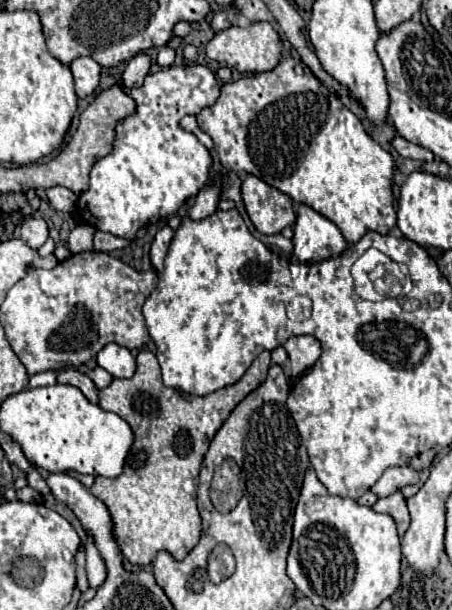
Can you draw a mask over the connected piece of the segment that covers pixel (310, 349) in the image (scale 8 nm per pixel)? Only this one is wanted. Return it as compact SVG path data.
M297 335L285 341L285 351L289 355L291 373L301 375L307 371L321 355L321 343L313 335Z

